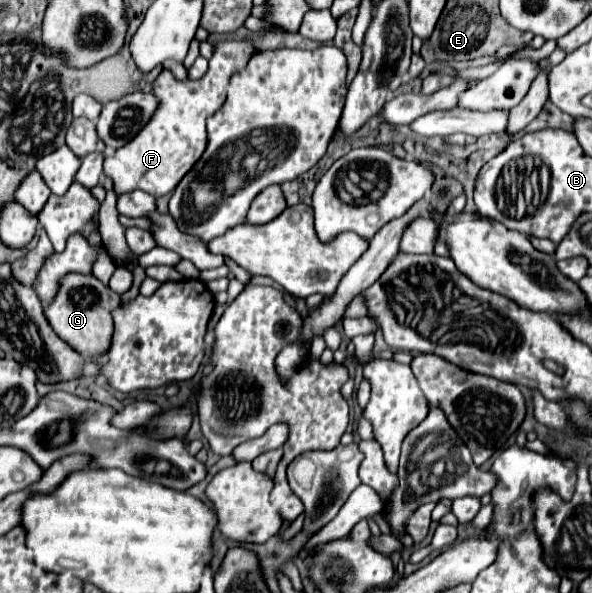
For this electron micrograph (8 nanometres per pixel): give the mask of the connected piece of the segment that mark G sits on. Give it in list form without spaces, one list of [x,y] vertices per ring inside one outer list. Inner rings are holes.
[[[67,275],[61,281],[61,291],[57,293],[57,299],[45,309],[45,317],[49,319],[53,331],[61,339],[65,339],[83,359],[89,361],[101,361],[113,339],[113,311],[121,305],[121,299],[115,291],[111,291],[107,285],[103,285],[93,275]]]

